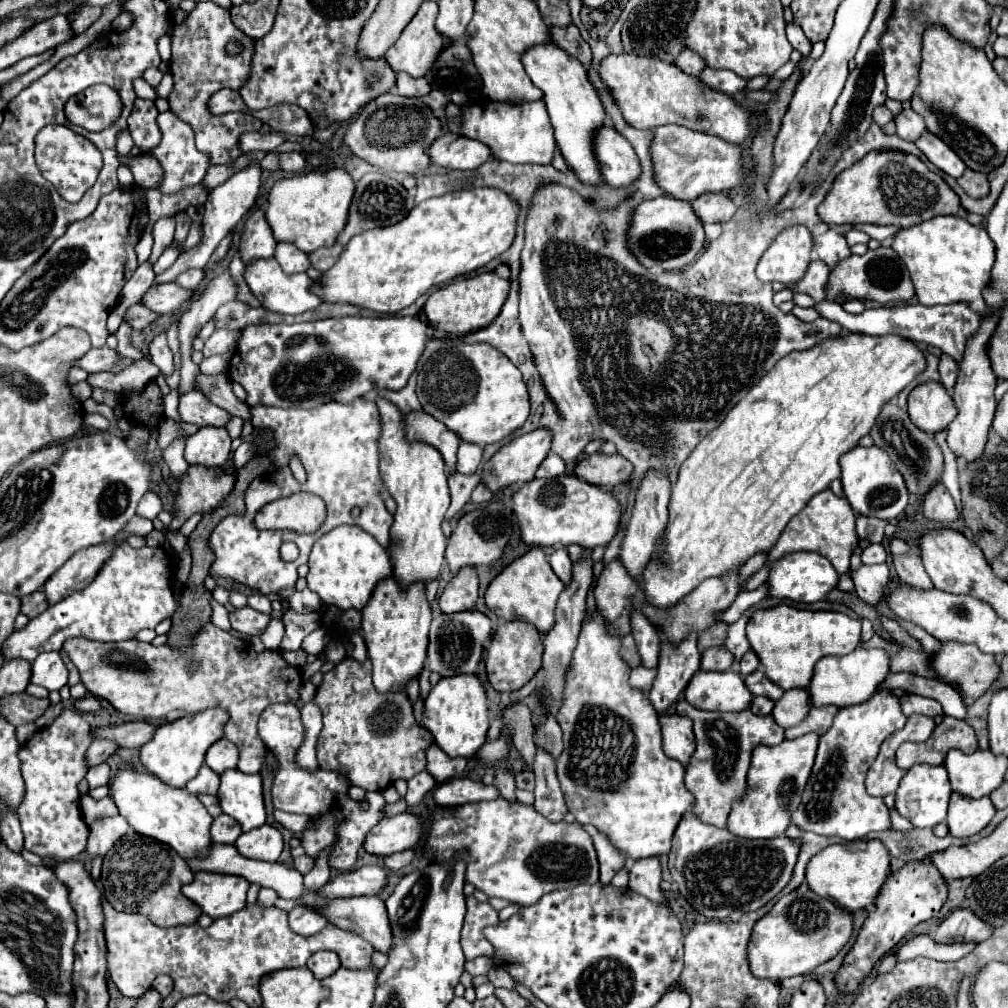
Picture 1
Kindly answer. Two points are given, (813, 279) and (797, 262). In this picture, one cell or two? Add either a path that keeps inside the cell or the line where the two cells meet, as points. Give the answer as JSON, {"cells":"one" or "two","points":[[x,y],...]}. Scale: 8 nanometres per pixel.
{"cells":"two","points":[[772,284],[774,282],[789,284],[800,281],[801,277],[807,272],[813,257]]}

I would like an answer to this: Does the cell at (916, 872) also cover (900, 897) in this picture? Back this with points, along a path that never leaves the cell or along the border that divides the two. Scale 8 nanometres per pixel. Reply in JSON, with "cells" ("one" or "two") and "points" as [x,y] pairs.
{"cells":"one","points":[[905,883]]}

